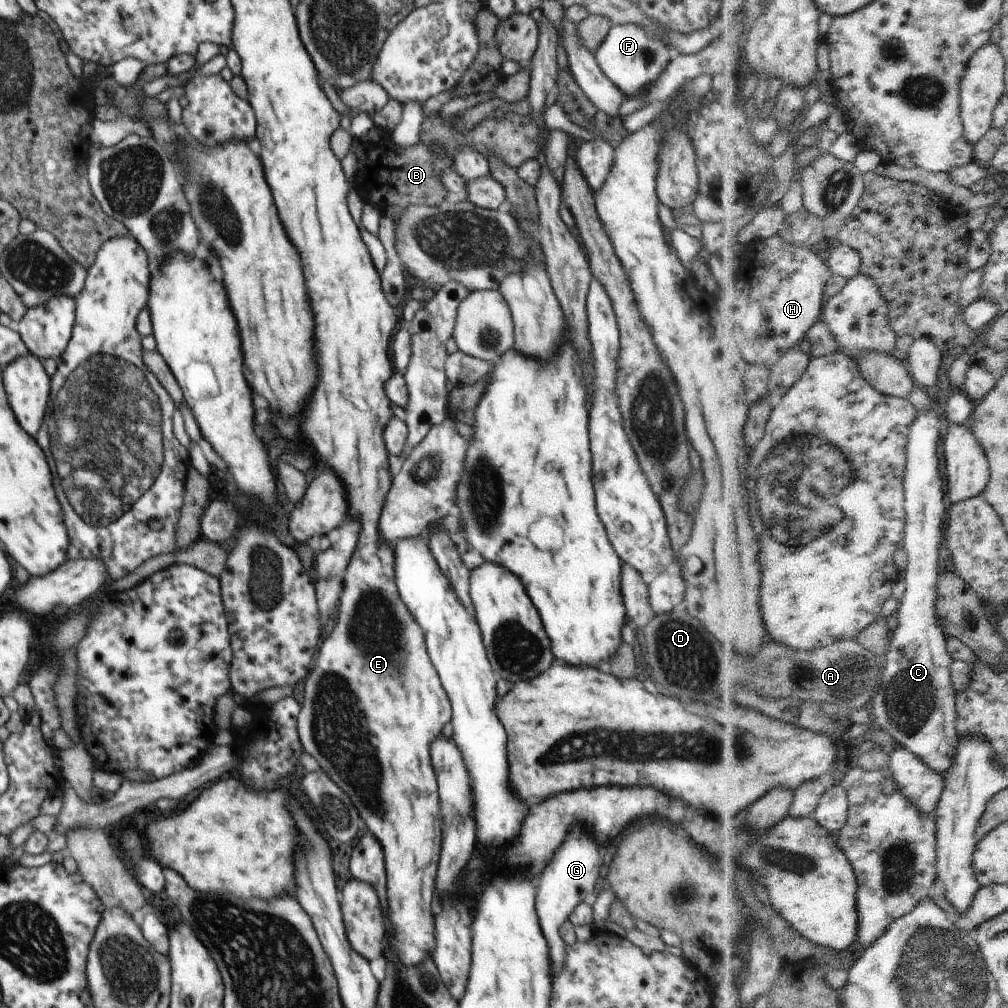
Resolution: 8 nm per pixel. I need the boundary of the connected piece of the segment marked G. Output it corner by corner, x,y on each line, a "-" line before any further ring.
576,828
568,834
568,842
560,846
560,850
554,854
550,866
542,872
538,882
538,894
536,894
535,907
539,923
548,941
551,958
552,975
556,974
562,967
565,959
565,942
560,936
560,927
569,920
569,916
576,906
588,898
588,894
595,892
600,878
598,872
602,866
600,848
594,844
590,834
586,834
582,828

